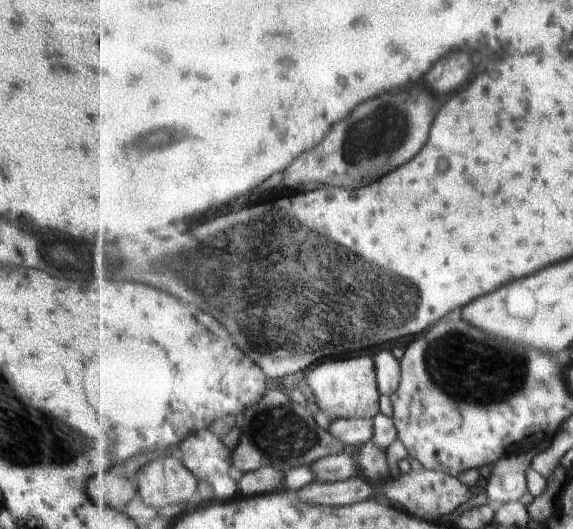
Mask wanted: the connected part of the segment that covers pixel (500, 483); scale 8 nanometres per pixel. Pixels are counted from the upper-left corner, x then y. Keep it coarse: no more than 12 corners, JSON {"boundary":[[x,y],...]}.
{"boundary":[[552,441],[497,462],[484,491],[495,505],[530,492],[531,458]]}

